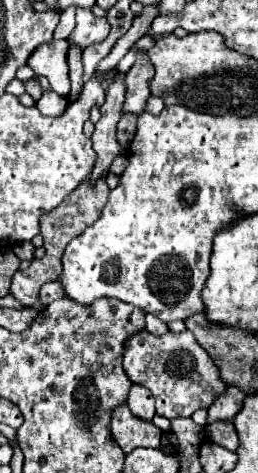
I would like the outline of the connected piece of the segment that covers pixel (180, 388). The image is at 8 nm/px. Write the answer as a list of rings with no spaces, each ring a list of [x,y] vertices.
[[[145,330],[139,332],[139,336],[133,336],[131,342],[127,342],[127,346],[125,346],[123,368],[131,382],[141,384],[151,390],[151,394],[155,398],[157,414],[165,416],[169,420],[177,418],[177,416],[191,416],[199,408],[209,408],[213,404],[213,400],[225,390],[225,384],[219,382],[219,370],[217,370],[215,362],[211,362],[211,356],[207,354],[207,350],[203,350],[203,346],[199,346],[199,342],[195,342],[195,336],[189,330],[181,332],[181,334],[167,332],[165,336],[153,336]]]

